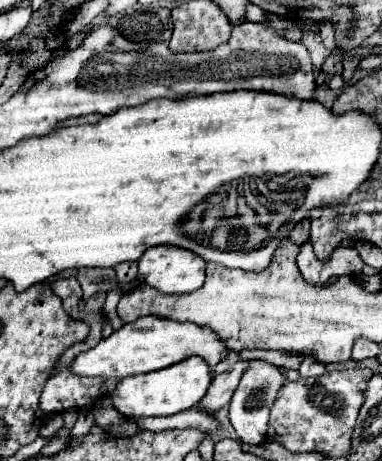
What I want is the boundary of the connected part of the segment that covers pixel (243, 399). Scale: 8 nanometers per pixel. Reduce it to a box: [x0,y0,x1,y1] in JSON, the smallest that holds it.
[229,360,287,444]

